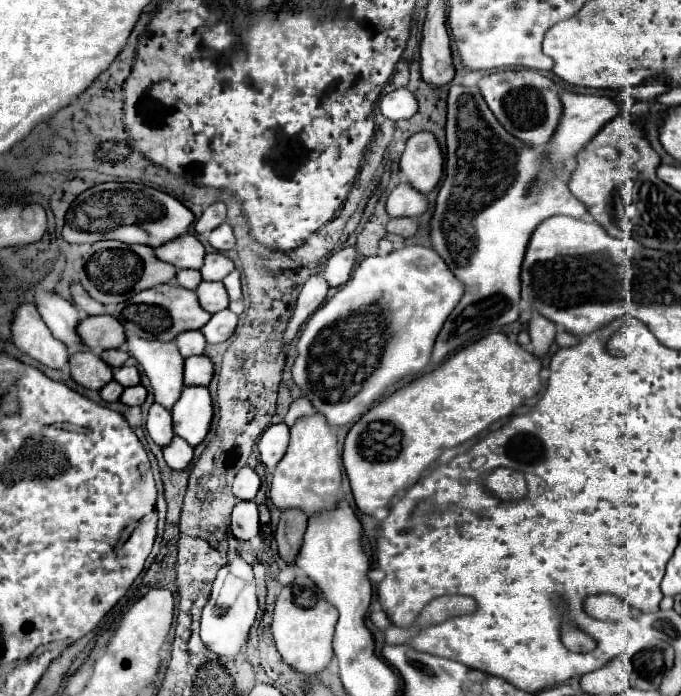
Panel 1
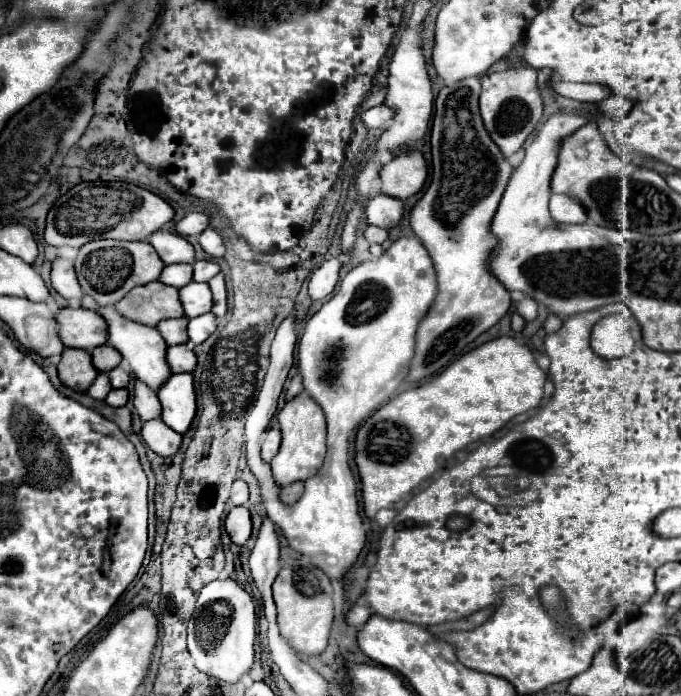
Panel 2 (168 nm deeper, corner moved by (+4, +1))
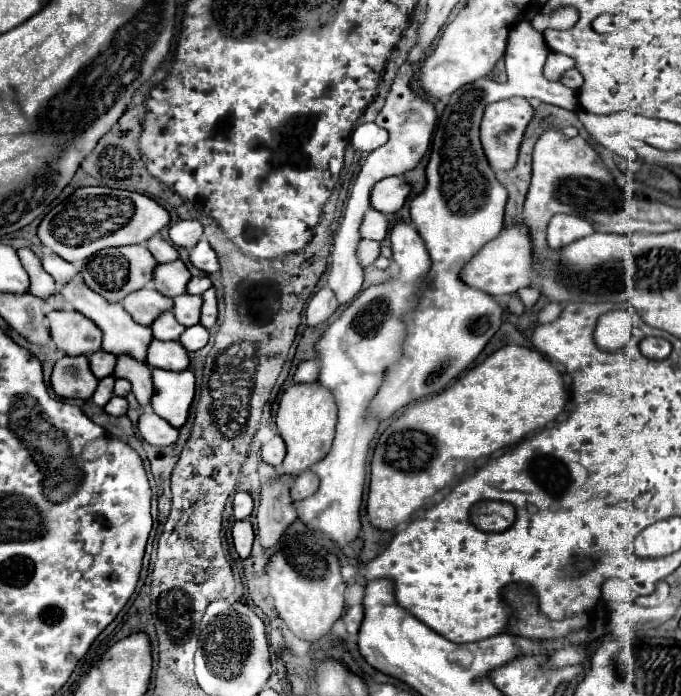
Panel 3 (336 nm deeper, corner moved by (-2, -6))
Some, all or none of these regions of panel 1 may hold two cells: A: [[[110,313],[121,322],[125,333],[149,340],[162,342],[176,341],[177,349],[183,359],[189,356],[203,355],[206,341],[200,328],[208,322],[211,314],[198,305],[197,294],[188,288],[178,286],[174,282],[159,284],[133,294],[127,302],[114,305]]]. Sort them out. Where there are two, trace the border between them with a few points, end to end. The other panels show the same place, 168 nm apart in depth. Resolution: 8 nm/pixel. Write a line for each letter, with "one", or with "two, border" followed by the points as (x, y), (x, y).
A: two, border (199, 330), (187, 329), (182, 331), (175, 340)

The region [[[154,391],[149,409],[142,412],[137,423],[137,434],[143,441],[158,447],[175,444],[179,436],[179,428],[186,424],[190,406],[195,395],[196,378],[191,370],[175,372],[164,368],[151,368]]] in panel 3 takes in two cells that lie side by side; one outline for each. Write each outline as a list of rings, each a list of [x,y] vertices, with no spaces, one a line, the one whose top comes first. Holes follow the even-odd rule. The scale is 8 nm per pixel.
[[[151,368],[151,377],[154,391],[149,410],[167,420],[172,428],[182,428],[194,400],[195,375],[189,369],[175,372]]]
[[[145,410],[139,417],[137,434],[143,441],[158,447],[166,447],[175,444],[179,431],[172,428],[167,420],[156,415],[152,410]]]

